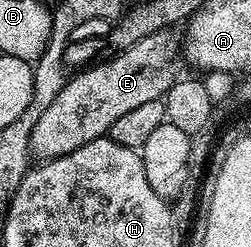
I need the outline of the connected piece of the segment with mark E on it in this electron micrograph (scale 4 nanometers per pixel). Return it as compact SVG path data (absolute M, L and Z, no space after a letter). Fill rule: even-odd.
M172 28L153 32L107 60L73 73L50 108L39 117L30 136L31 153L37 159L47 160L74 152L96 138L105 137L111 125L126 112L163 99L181 73L182 38L175 32Z

